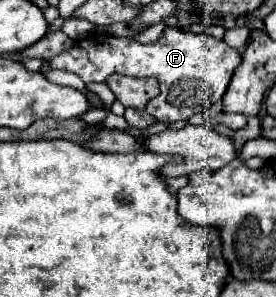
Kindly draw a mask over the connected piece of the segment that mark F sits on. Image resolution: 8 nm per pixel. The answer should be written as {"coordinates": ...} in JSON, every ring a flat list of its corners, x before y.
{"coordinates":[[166,28,164,36,154,44,138,44,130,38,116,38,112,35,95,34,76,41,72,48,68,48,64,54,54,56,48,60,50,68,56,70,68,70,78,74,86,84,90,82,106,82,108,76,120,74,120,76,154,76,158,80,160,94,148,102,146,112,152,114,158,122,174,122,174,120,188,120,196,112,202,112,202,106,184,106,176,108,168,104,168,90,174,82,180,80,210,80,214,82,214,104,220,102,224,96,228,82,242,62,242,56,236,48,228,46,224,40,216,40,206,34,192,34,184,32,180,28]]}

